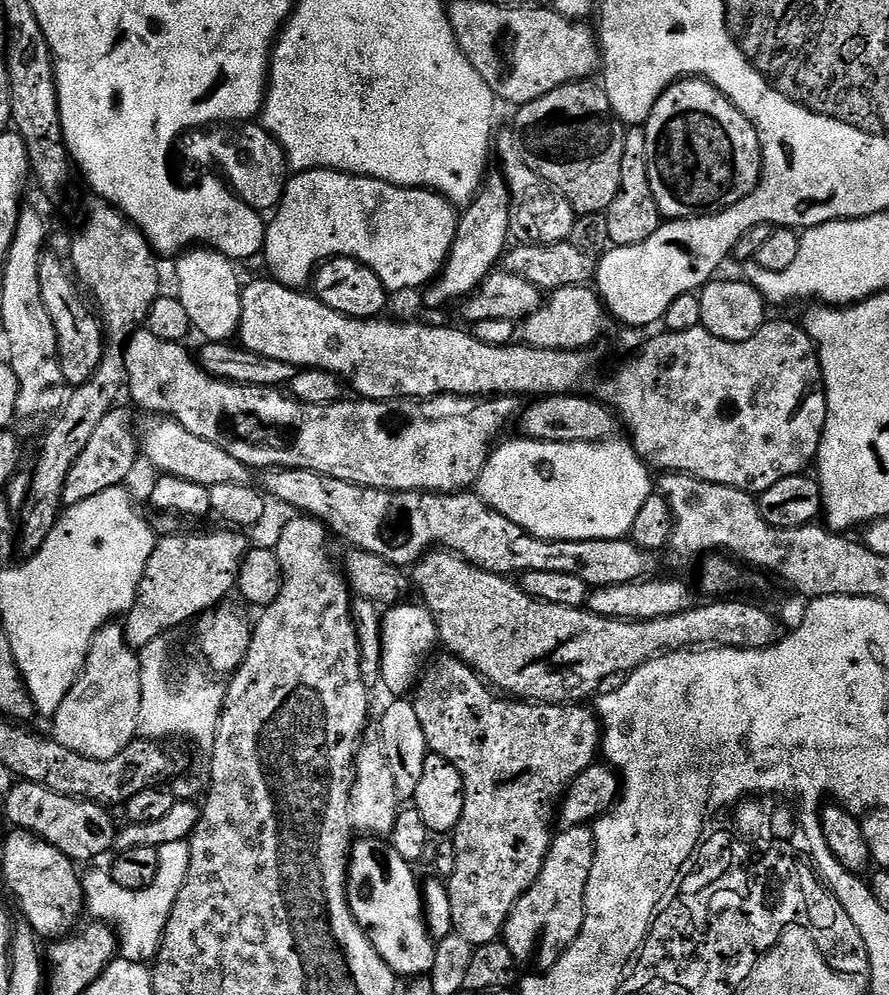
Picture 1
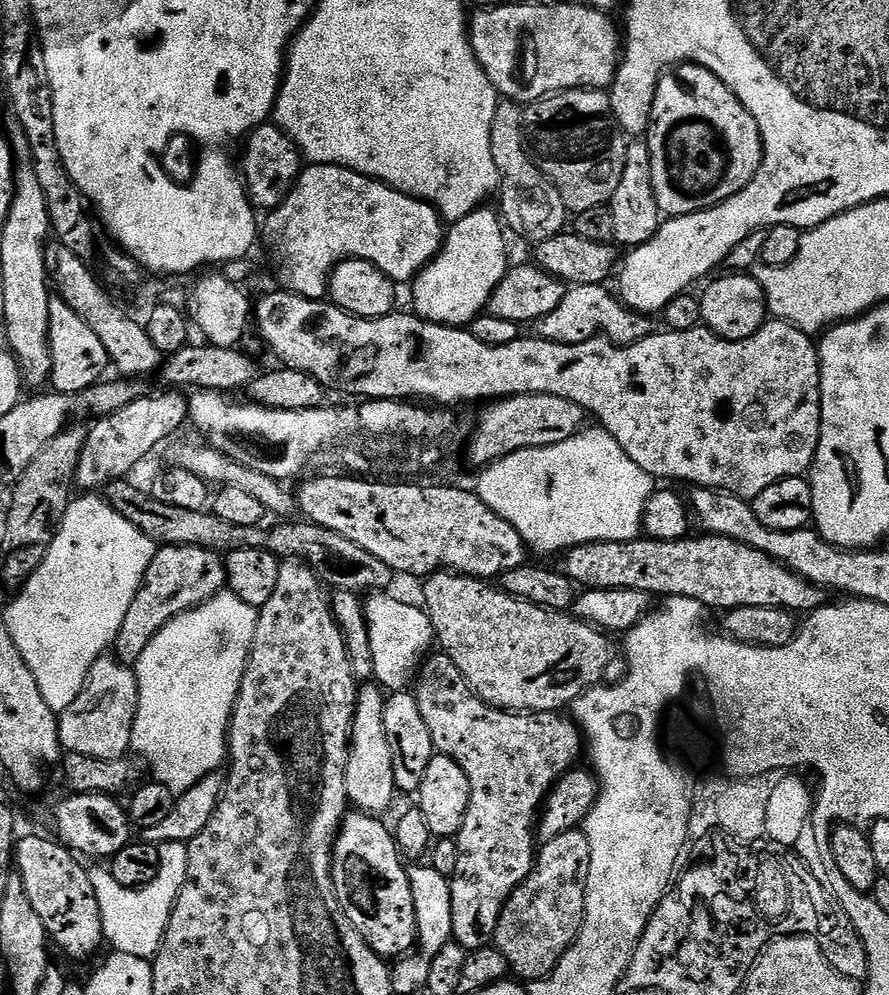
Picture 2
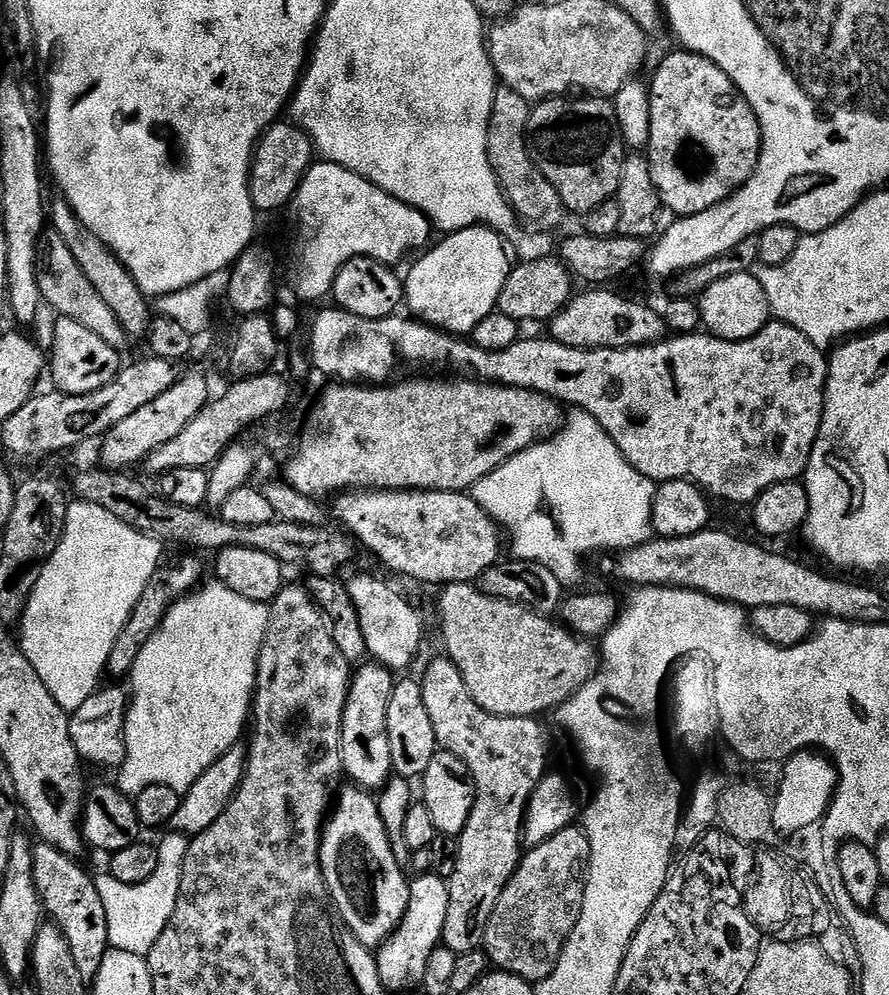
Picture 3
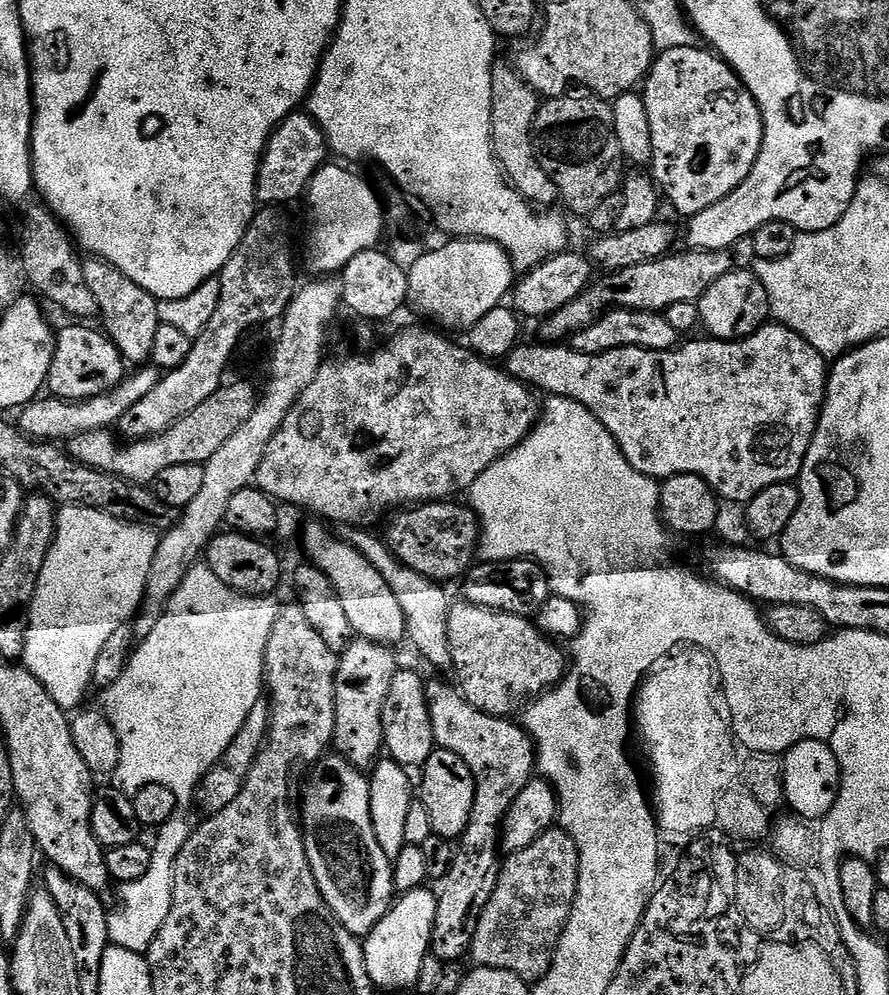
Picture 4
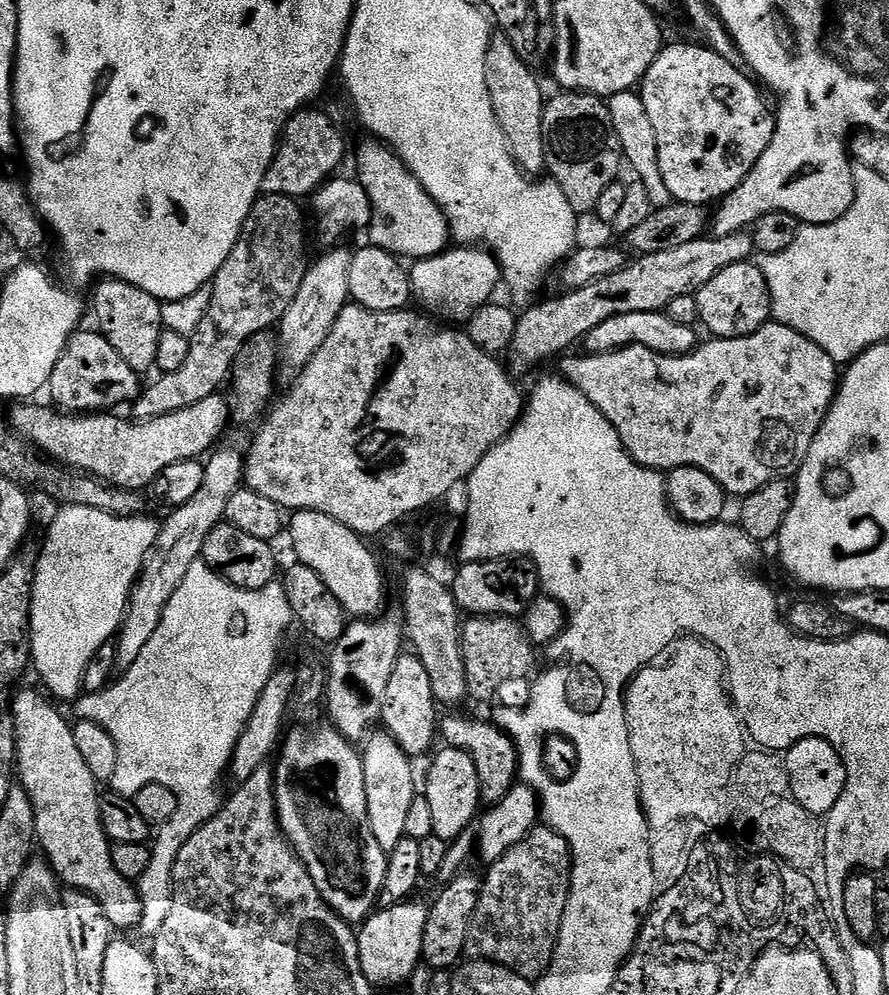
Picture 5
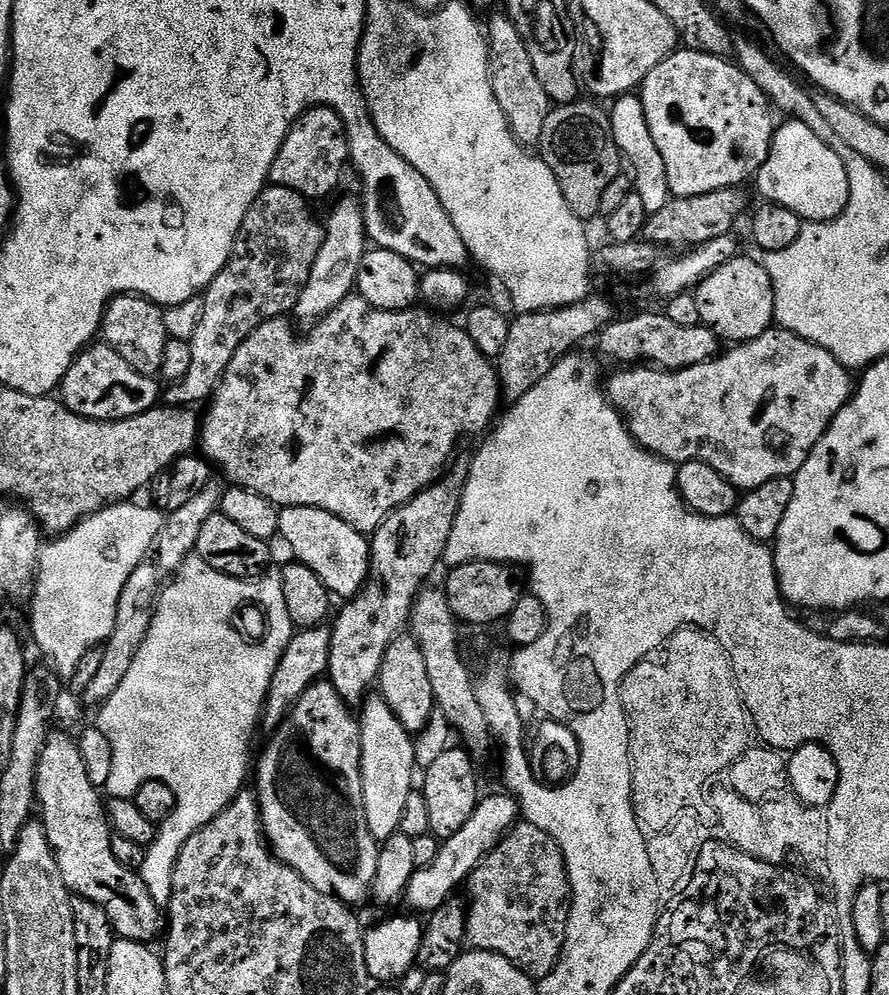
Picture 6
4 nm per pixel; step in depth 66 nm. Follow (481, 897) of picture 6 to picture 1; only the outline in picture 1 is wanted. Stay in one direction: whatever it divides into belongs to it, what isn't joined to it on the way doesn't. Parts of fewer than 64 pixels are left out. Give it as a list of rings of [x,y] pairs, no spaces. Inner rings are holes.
[[[591,827],[566,828],[553,835],[552,846],[538,878],[530,890],[518,898],[504,923],[502,942],[510,954],[514,954],[521,969],[532,974],[549,972],[578,938],[584,921],[586,886],[595,853],[596,837]]]

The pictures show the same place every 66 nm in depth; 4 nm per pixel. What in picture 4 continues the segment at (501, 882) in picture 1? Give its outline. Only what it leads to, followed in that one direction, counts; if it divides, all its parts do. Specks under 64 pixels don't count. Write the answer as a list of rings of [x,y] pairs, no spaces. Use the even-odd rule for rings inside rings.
[[[440,680],[427,681],[426,687],[428,689],[428,709],[430,710],[430,722],[432,723],[432,729],[434,730],[434,738],[436,739],[436,748],[445,748],[450,750],[454,754],[458,754],[458,758],[462,758],[462,762],[466,762],[466,766],[470,766],[470,774],[474,774],[474,782],[476,783],[476,797],[474,798],[474,810],[470,814],[470,822],[466,826],[463,836],[458,841],[458,847],[456,848],[456,857],[454,862],[450,866],[450,870],[445,874],[442,881],[442,889],[439,890],[437,895],[437,918],[434,920],[431,955],[437,956],[438,959],[445,962],[460,962],[465,959],[471,953],[472,943],[474,942],[474,932],[478,930],[478,918],[482,914],[482,910],[486,910],[486,902],[490,902],[490,894],[494,894],[494,886],[498,882],[498,876],[502,867],[502,856],[500,847],[500,833],[504,826],[504,815],[512,809],[512,804],[518,798],[518,794],[522,794],[522,790],[529,784],[536,772],[536,746],[532,742],[532,737],[524,731],[523,727],[519,723],[515,724],[515,719],[505,718],[502,716],[491,716],[486,714],[482,710],[478,710],[474,706],[470,706],[470,702],[464,695],[461,694],[459,687],[453,686],[452,688],[448,684],[443,684]]]

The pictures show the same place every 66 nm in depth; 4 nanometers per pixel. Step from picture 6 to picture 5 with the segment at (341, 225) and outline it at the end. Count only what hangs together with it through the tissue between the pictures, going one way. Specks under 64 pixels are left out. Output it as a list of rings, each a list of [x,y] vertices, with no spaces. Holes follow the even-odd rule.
[[[336,246],[309,267],[304,276],[302,286],[298,290],[298,298],[290,302],[290,310],[280,319],[278,325],[278,364],[291,374],[298,374],[318,354],[322,342],[332,333],[334,322],[342,314],[342,310],[350,303],[350,272],[352,255],[344,246]]]

